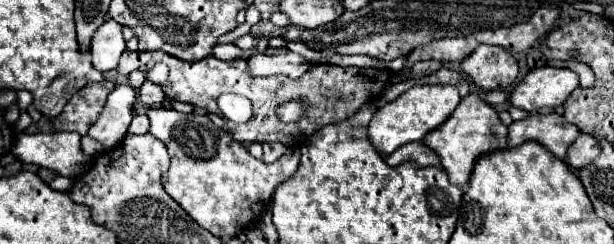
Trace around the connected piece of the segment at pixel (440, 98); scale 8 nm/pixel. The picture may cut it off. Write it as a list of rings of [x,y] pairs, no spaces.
[[[414,85],[412,89],[404,91],[398,99],[374,111],[372,121],[368,123],[368,139],[378,153],[390,155],[400,145],[406,145],[410,141],[422,141],[426,133],[434,131],[440,123],[444,123],[450,117],[458,103],[460,95],[458,89],[452,85]]]

